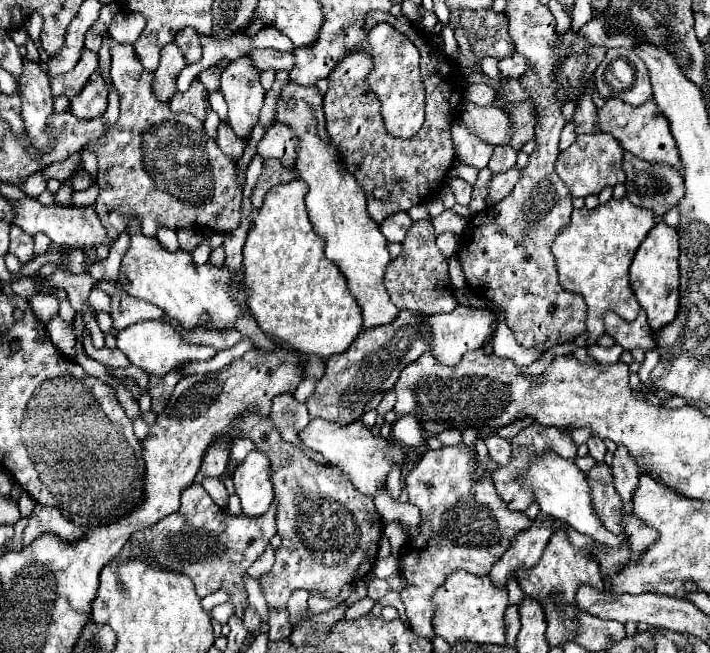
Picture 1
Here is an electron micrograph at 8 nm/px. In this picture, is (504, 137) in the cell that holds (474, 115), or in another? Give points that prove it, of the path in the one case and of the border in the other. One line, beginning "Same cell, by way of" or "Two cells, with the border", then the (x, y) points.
Same cell, by way of (487, 130)

